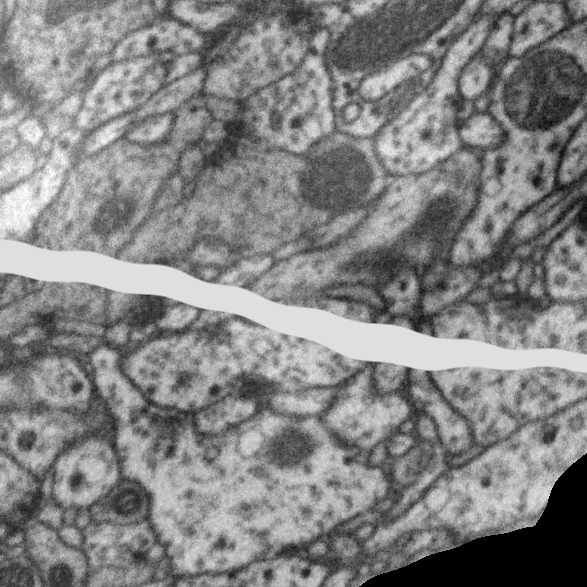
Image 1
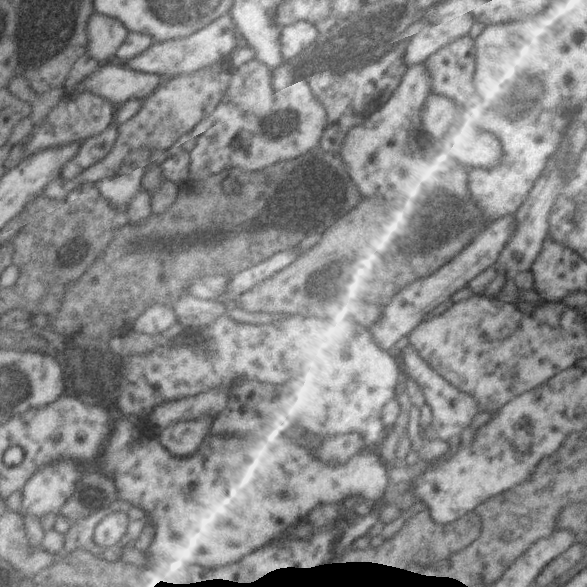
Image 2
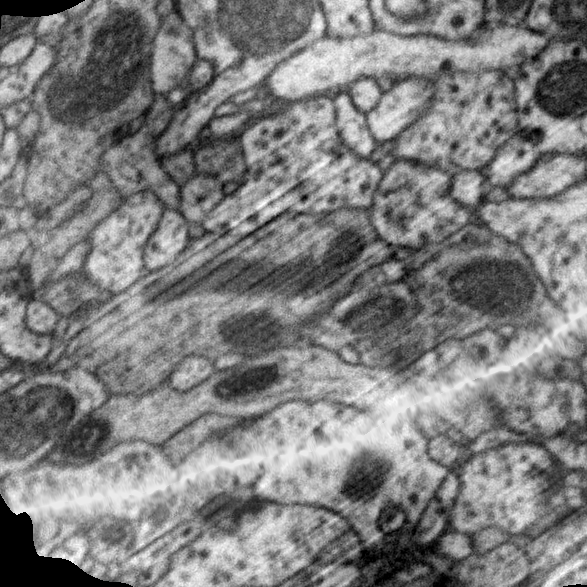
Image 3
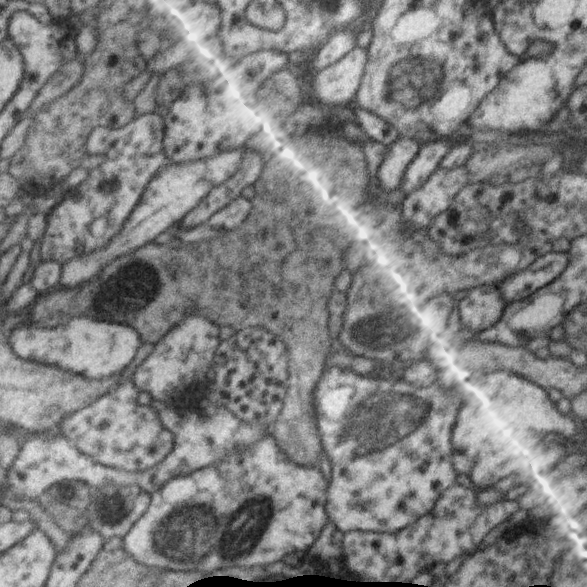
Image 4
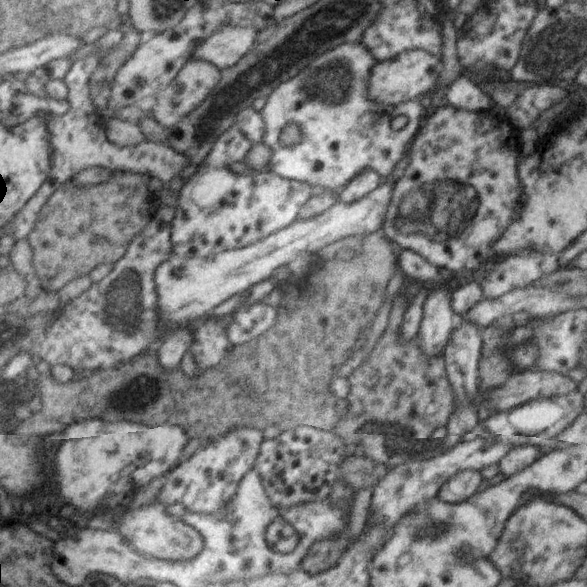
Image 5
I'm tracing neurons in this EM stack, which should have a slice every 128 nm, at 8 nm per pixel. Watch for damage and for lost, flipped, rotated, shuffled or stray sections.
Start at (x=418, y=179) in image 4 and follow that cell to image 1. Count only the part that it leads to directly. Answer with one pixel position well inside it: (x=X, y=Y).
(x=476, y=80)

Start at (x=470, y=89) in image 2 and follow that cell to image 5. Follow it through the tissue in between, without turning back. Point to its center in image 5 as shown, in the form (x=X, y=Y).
(x=461, y=193)

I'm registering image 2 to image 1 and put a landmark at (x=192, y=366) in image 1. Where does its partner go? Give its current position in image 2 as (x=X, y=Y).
(x=164, y=371)

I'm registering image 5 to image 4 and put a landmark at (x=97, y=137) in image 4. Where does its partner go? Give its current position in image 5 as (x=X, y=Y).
(x=110, y=236)

